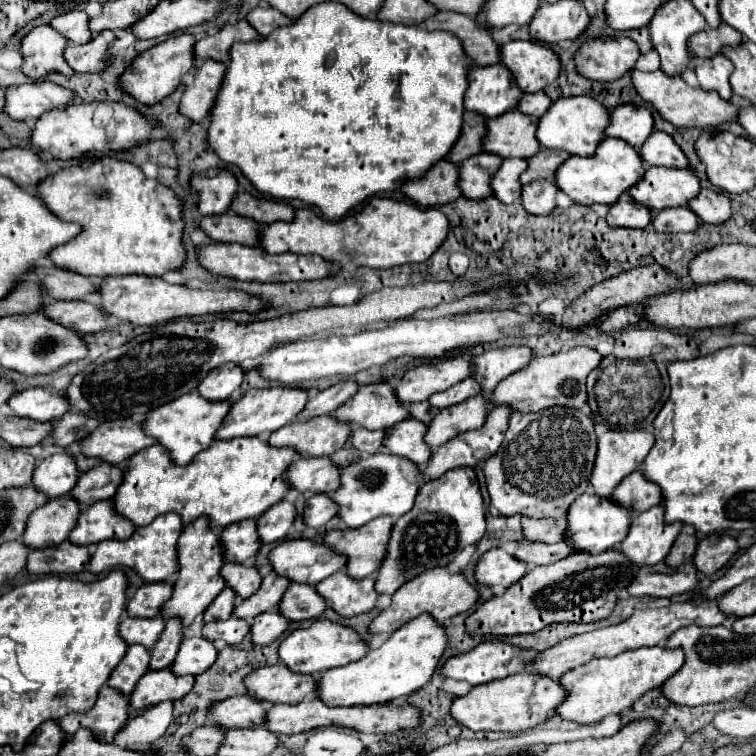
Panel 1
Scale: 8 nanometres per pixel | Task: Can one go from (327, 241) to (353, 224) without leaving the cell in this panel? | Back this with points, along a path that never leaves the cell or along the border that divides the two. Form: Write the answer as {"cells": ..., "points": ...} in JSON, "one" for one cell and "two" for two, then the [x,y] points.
{"cells":"one","points":[[340,233]]}

